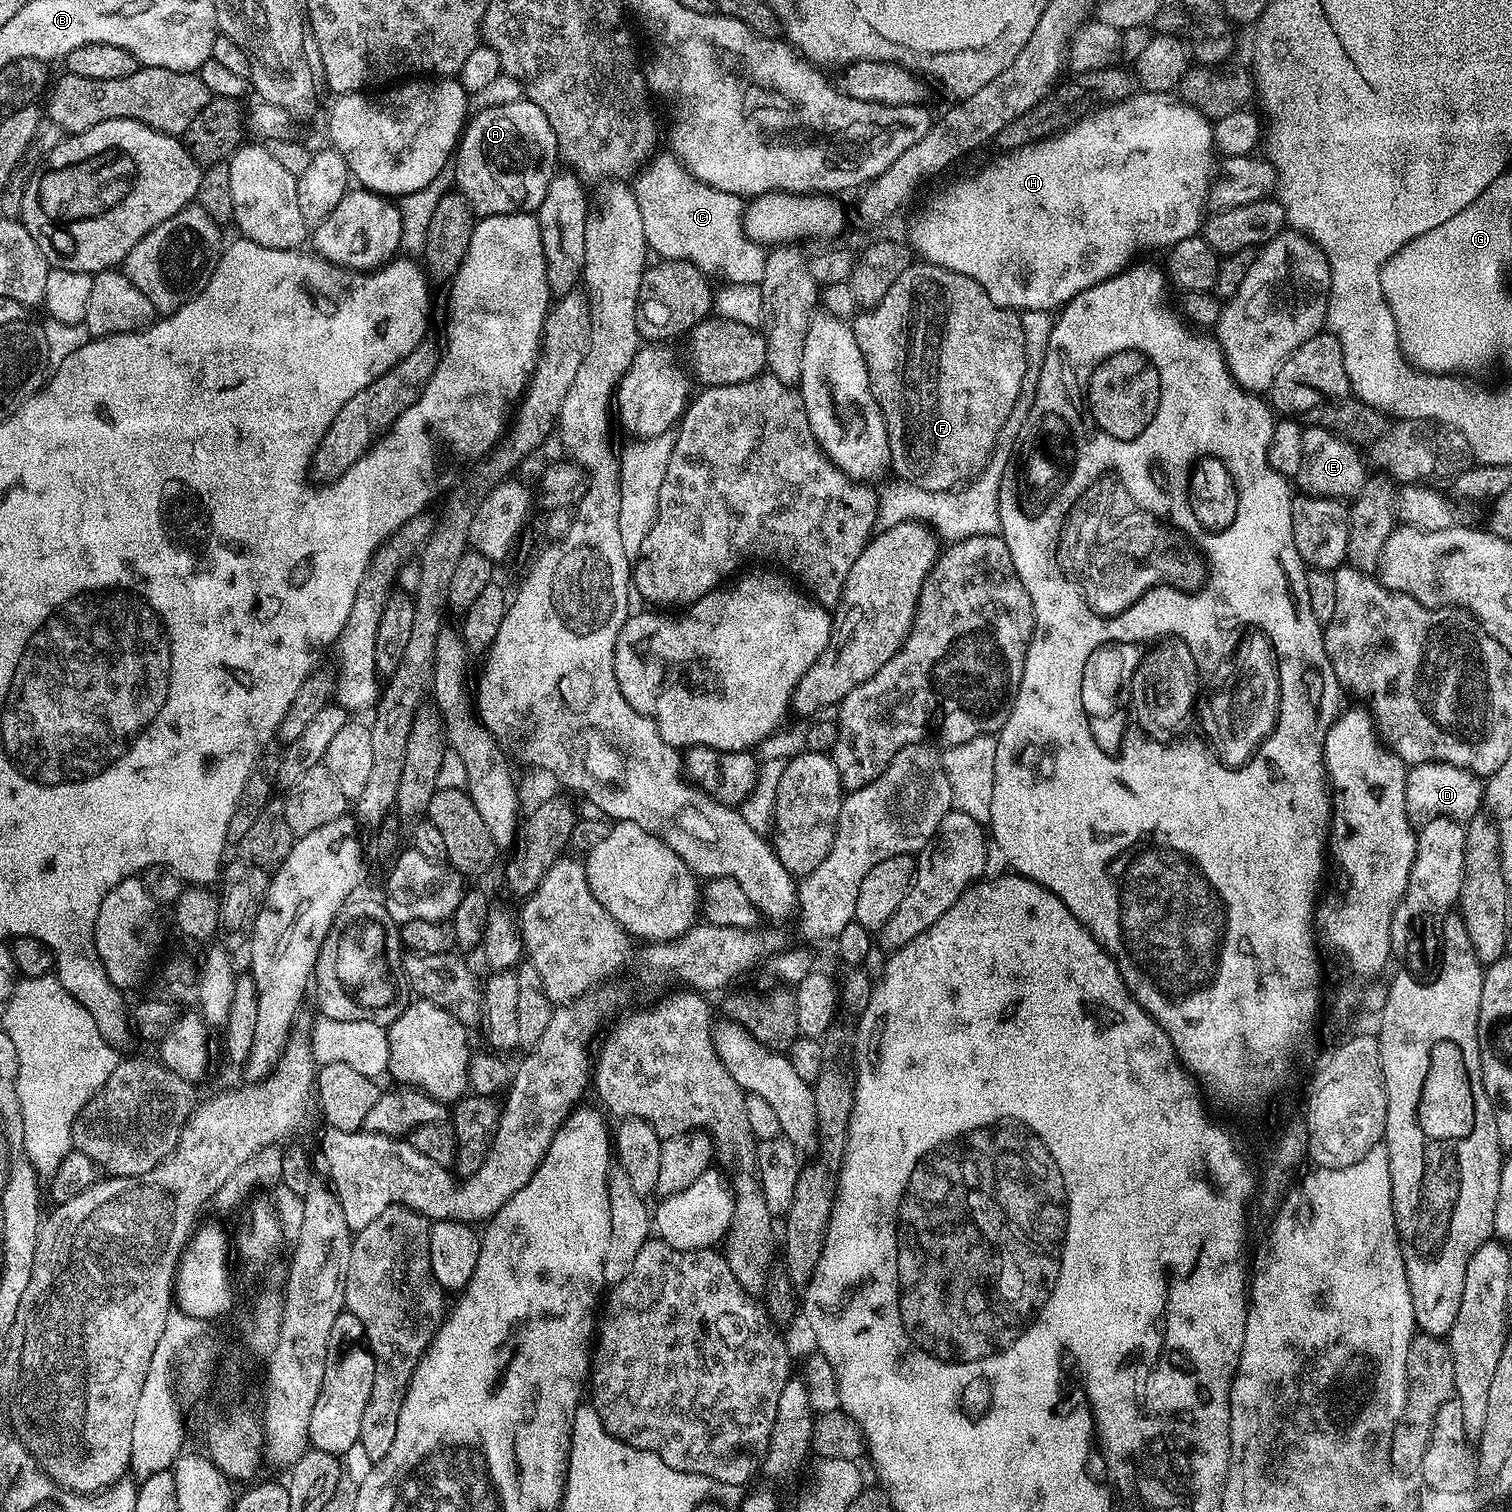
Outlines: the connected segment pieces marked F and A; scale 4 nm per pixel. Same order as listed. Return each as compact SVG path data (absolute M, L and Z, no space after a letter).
M913 262L901 274L898 282L894 282L894 286L886 290L886 298L882 298L882 302L878 302L876 308L861 311L856 319L851 321L852 339L858 342L860 357L866 362L868 387L872 389L876 399L876 407L882 417L883 427L886 429L886 442L892 451L890 468L891 471L894 470L900 475L897 477L903 483L927 492L946 492L963 485L969 478L983 471L984 465L988 463L1001 439L1004 423L1010 418L1017 398L1022 395L1020 387L1026 378L1028 355L1026 354L1024 327L1020 318L1019 311L1003 308L990 302L990 294L986 294L986 290L982 290L982 286L974 278L940 268L937 264Z
M527 98L477 111L467 121L454 153L456 165L455 187L468 199L468 206L477 217L511 216L517 212L535 213L542 198L546 198L552 177L557 175L558 153L556 135L546 122L546 114Z

